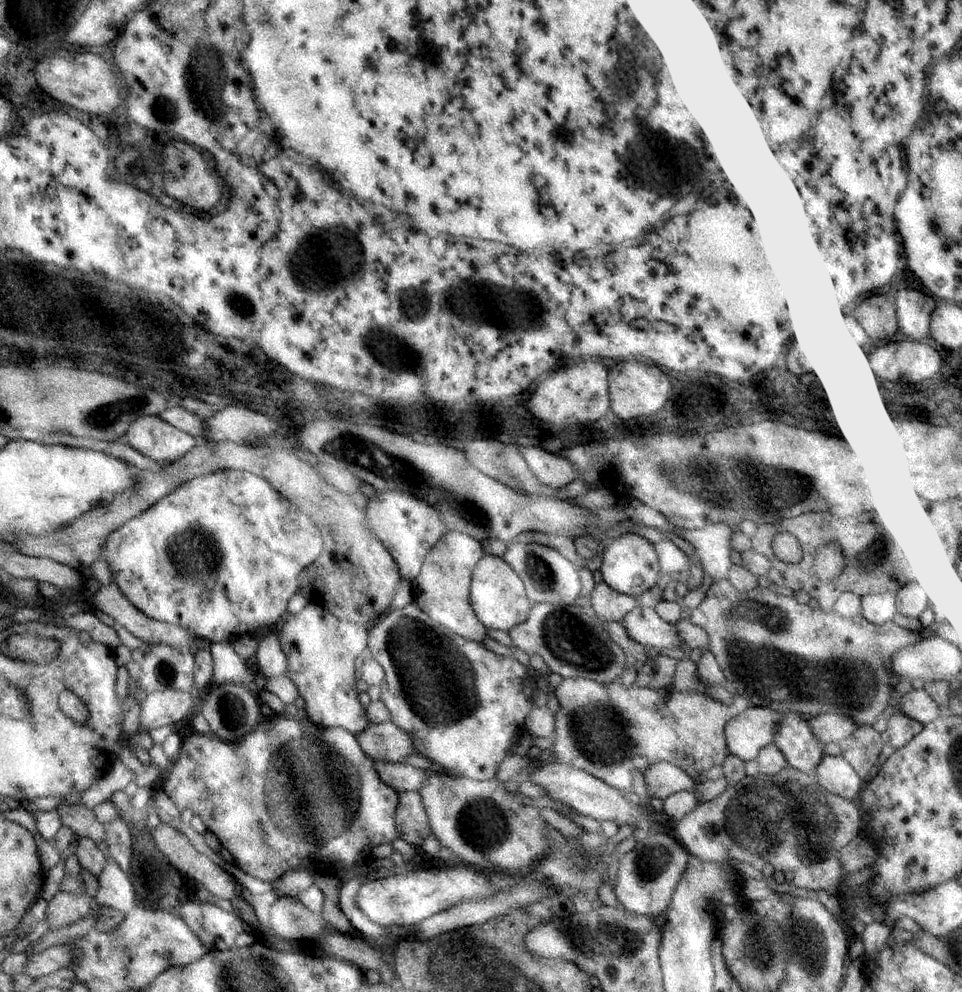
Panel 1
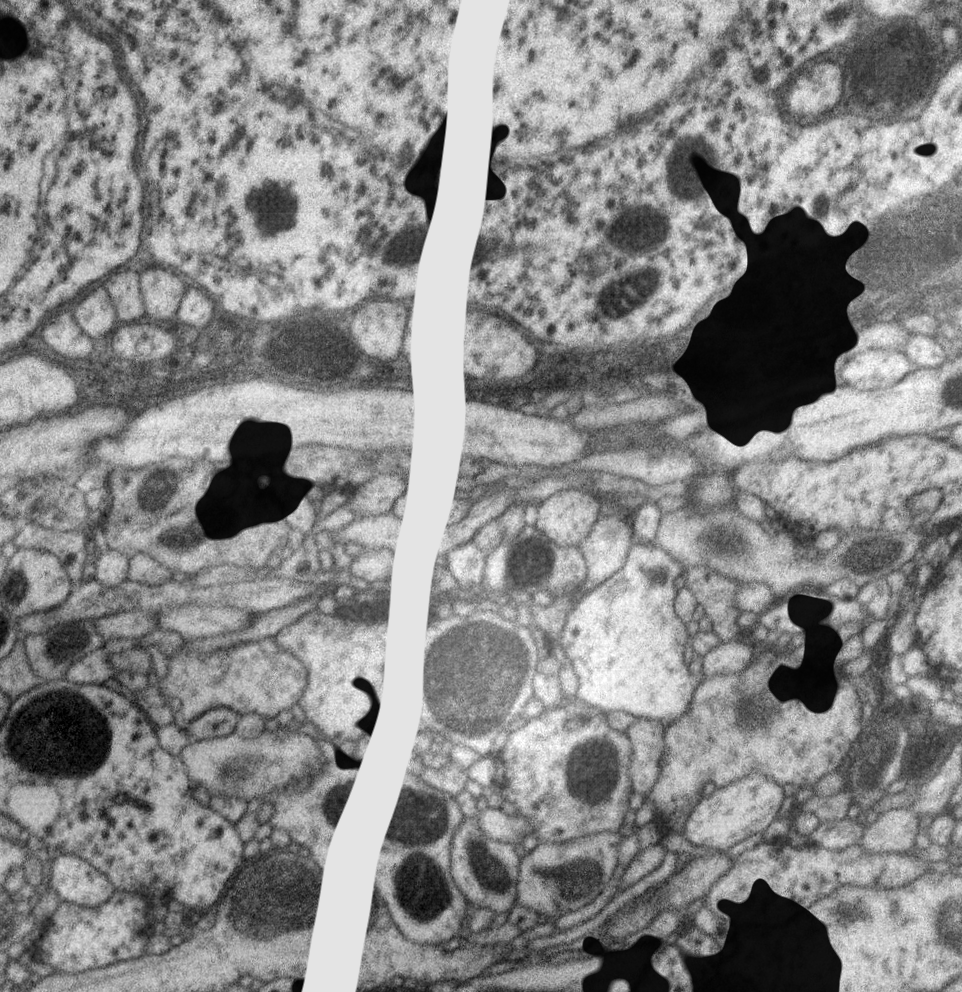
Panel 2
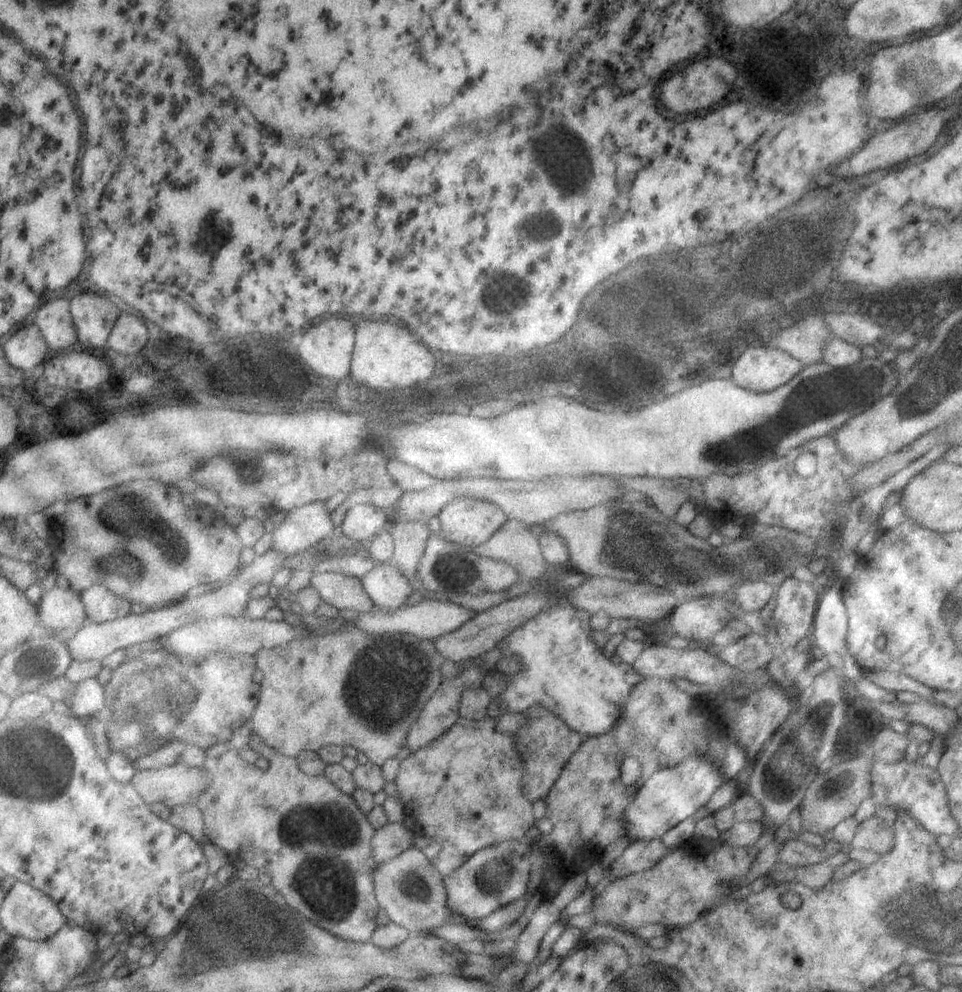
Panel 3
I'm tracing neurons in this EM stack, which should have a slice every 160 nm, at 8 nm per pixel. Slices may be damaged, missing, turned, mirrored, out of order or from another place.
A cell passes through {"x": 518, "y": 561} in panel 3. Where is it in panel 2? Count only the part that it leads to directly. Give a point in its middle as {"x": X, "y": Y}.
{"x": 607, "y": 547}

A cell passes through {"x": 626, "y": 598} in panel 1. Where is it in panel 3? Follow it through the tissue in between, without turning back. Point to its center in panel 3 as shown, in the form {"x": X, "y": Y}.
{"x": 385, "y": 586}

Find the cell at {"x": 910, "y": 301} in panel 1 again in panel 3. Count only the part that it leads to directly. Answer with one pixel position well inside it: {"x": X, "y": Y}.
{"x": 54, "y": 320}

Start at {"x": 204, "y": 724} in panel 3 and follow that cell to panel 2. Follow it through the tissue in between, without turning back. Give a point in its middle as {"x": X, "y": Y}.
{"x": 258, "y": 678}

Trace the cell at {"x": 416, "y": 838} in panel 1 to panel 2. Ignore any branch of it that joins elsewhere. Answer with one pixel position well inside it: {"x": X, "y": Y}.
{"x": 647, "y": 737}

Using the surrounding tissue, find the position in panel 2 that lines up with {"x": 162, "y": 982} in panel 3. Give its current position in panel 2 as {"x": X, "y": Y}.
{"x": 198, "y": 958}

